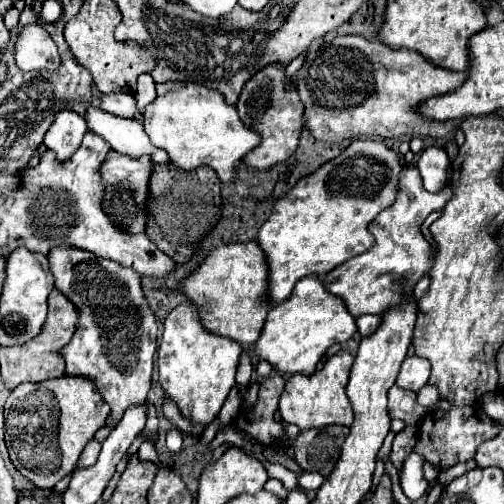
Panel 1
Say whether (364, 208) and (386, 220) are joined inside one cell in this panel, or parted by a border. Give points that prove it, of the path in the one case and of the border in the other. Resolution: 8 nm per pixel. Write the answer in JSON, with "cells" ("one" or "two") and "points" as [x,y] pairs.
{"cells":"two","points":[[364,253],[375,245],[375,236],[371,233],[369,225],[383,209],[393,206],[396,196],[399,194],[399,182]]}

